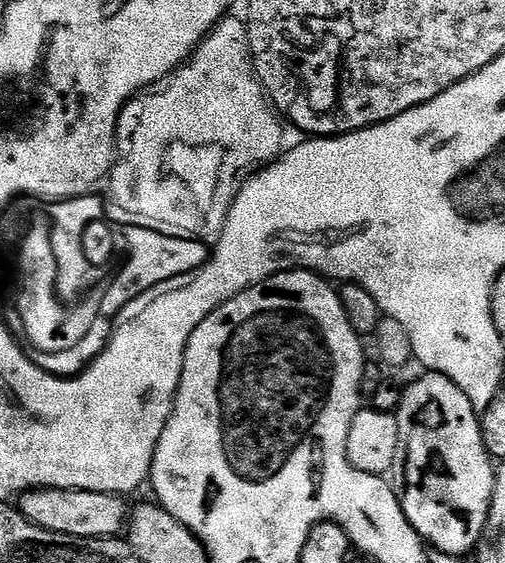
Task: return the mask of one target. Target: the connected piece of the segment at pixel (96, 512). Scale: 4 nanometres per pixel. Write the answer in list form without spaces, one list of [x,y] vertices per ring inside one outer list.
[[[36,487],[18,496],[17,509],[33,525],[49,533],[61,533],[78,539],[113,539],[124,530],[129,519],[129,507],[117,495],[96,491],[66,491],[52,487]]]

